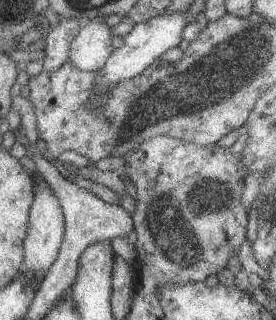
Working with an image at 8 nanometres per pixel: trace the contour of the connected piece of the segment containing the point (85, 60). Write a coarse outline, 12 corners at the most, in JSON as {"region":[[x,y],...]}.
{"region":[[104,17],[84,22],[68,60],[92,74],[115,51]]}

